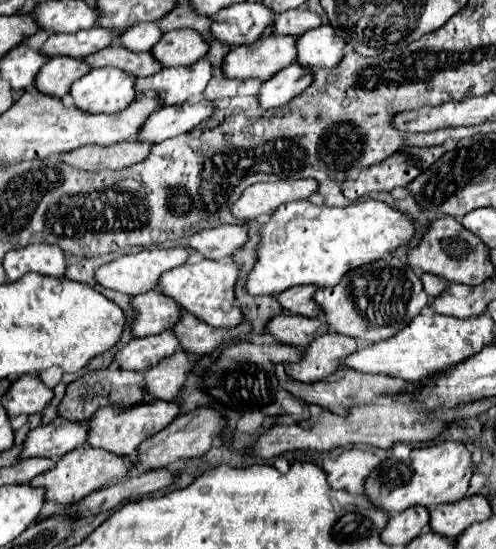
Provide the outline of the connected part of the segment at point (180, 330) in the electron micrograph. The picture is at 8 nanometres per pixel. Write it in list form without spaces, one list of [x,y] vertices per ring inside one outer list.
[[[182,315],[178,323],[172,325],[172,333],[180,339],[182,351],[196,357],[212,353],[226,341],[242,339],[244,335],[248,335],[248,331],[250,331],[248,323],[240,323],[230,329],[220,329],[208,323],[200,323],[200,319],[192,319],[192,315]]]

